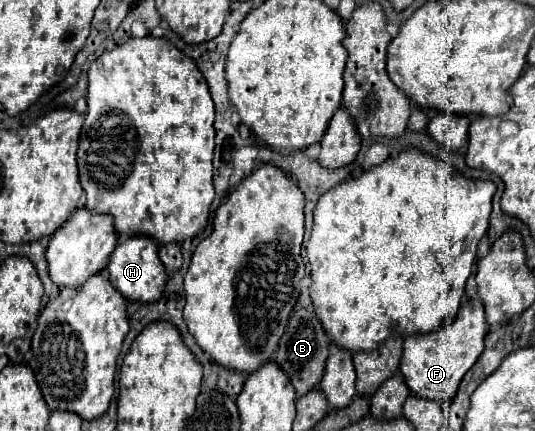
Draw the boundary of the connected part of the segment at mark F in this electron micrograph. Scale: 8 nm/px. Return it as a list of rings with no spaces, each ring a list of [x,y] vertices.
[[[468,301],[458,311],[456,319],[450,325],[440,327],[438,331],[426,335],[406,335],[400,373],[404,375],[410,393],[414,397],[432,399],[438,403],[452,403],[462,377],[484,351],[484,337],[486,337],[486,317],[480,301]]]

